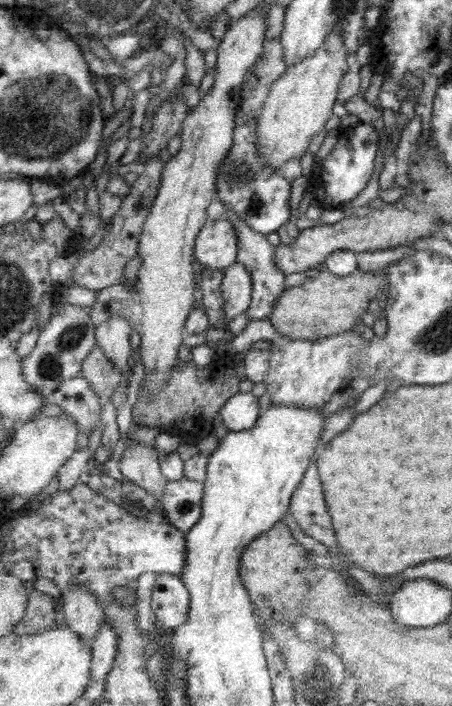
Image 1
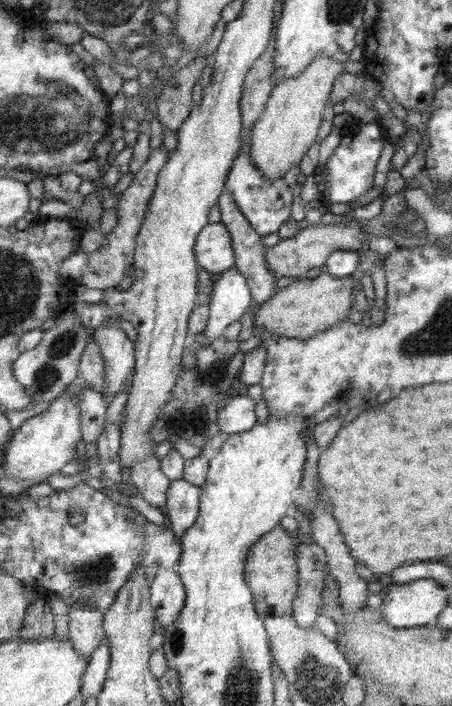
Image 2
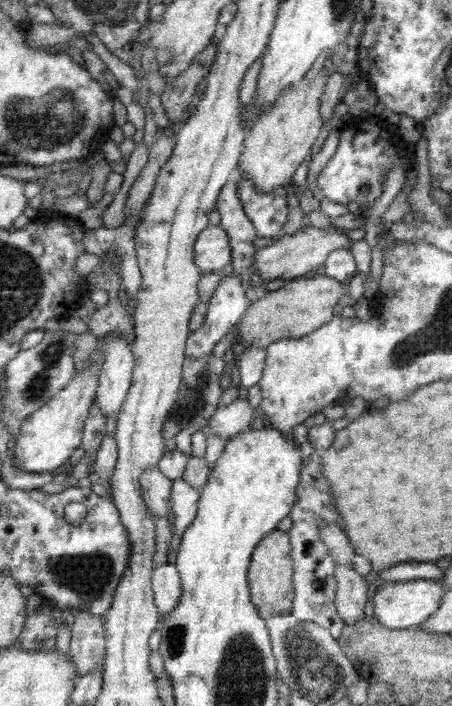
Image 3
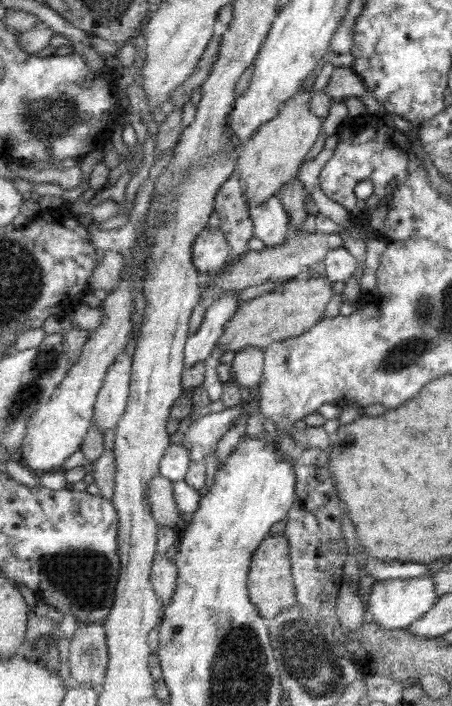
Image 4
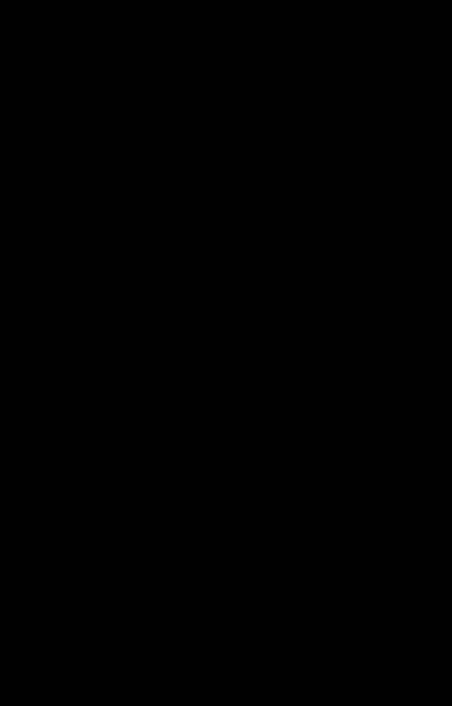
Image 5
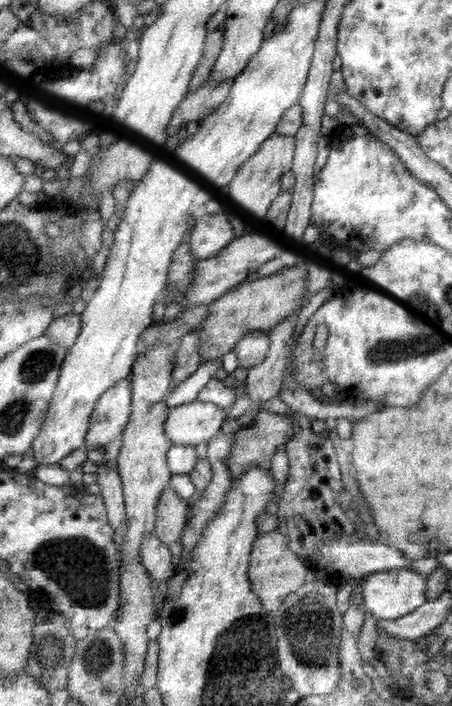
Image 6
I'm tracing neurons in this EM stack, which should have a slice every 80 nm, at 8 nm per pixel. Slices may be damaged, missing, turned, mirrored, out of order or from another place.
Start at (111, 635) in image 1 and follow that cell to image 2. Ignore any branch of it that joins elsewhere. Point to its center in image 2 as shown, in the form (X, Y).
(98, 671)

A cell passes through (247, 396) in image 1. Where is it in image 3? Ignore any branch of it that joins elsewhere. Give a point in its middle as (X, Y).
(227, 422)

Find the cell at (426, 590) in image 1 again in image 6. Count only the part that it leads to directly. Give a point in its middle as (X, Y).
(392, 594)

